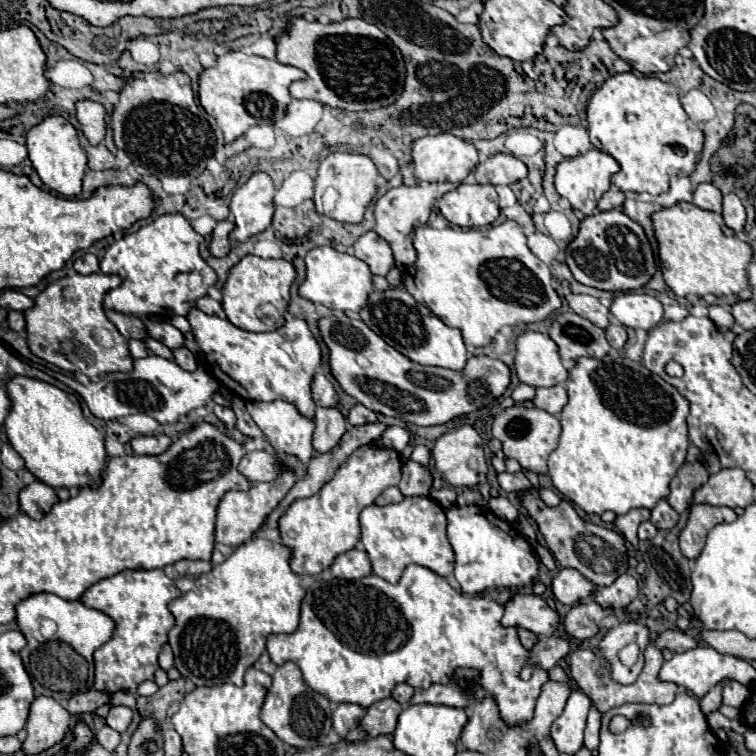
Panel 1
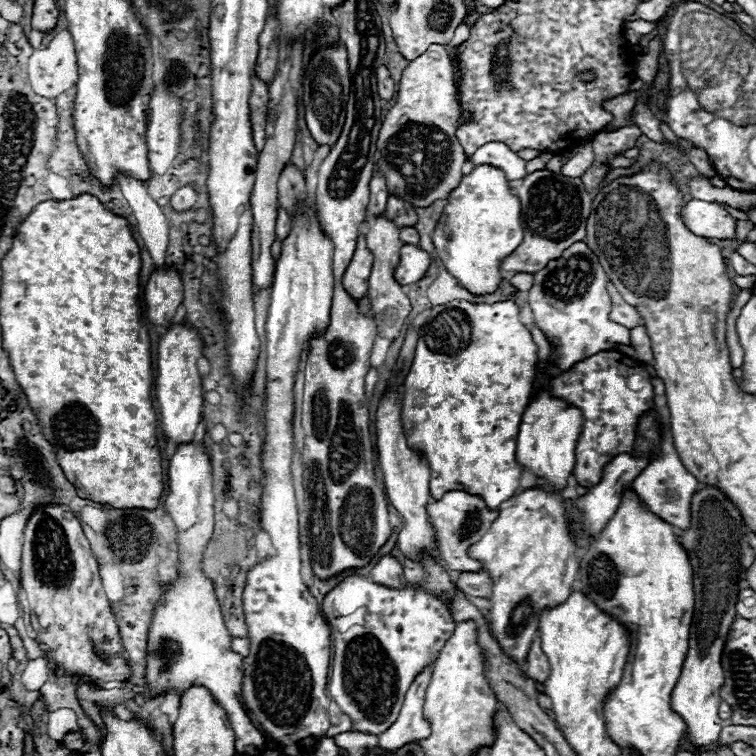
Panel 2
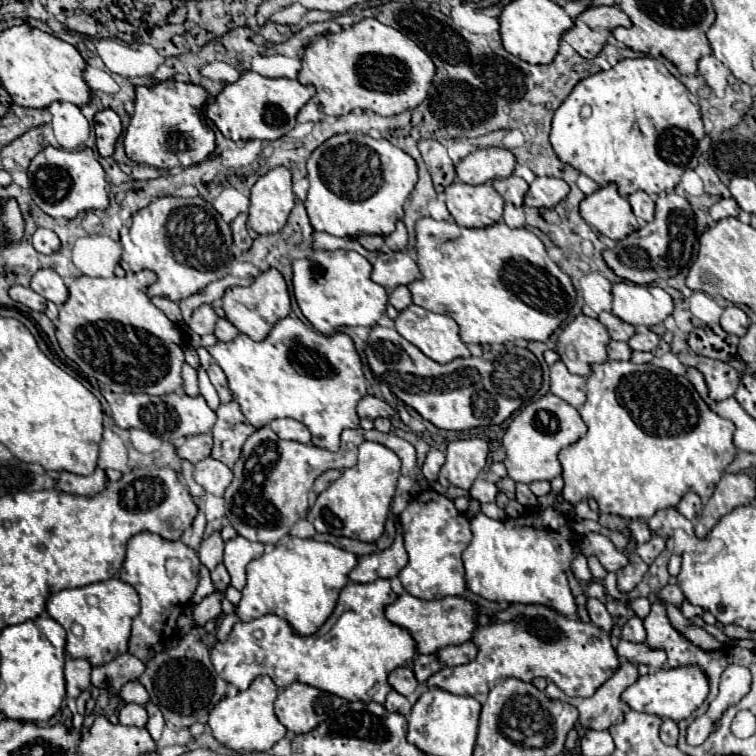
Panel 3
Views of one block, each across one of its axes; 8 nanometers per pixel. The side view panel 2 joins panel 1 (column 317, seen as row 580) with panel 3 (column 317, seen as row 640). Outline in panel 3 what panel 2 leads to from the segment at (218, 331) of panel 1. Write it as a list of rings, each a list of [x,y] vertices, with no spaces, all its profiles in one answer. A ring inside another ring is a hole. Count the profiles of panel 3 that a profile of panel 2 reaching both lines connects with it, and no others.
[[[288,316],[276,322],[262,342],[240,334],[230,342],[216,342],[208,352],[224,370],[234,400],[254,428],[276,418],[294,418],[308,426],[314,446],[336,452],[342,430],[360,426],[356,404],[368,394],[368,386],[360,354],[344,332],[326,336],[300,318]]]

